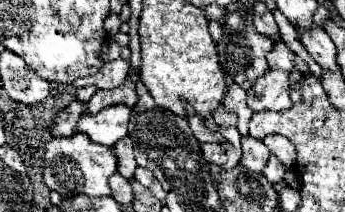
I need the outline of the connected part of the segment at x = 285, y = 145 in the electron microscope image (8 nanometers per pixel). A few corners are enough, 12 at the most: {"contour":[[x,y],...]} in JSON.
{"contour":[[285,136],[263,142],[285,168],[295,166],[295,146]]}

